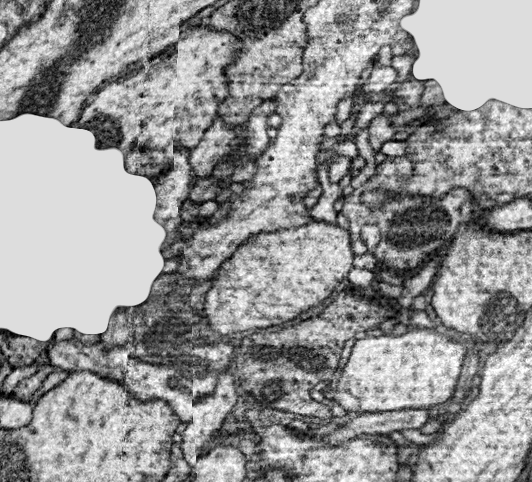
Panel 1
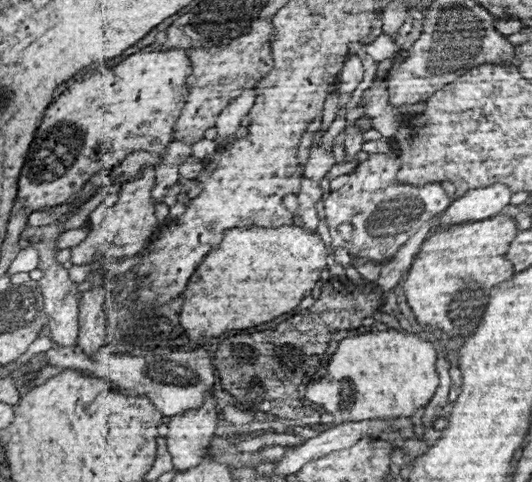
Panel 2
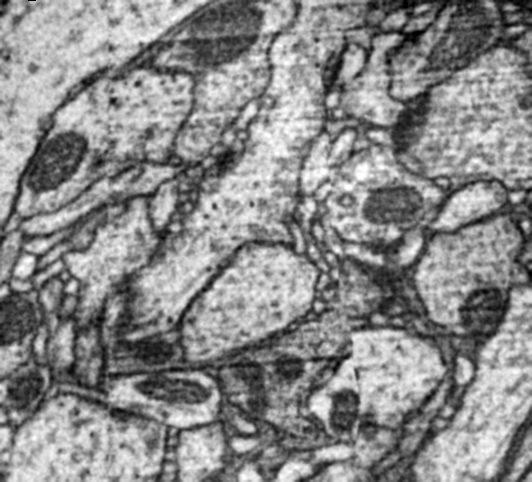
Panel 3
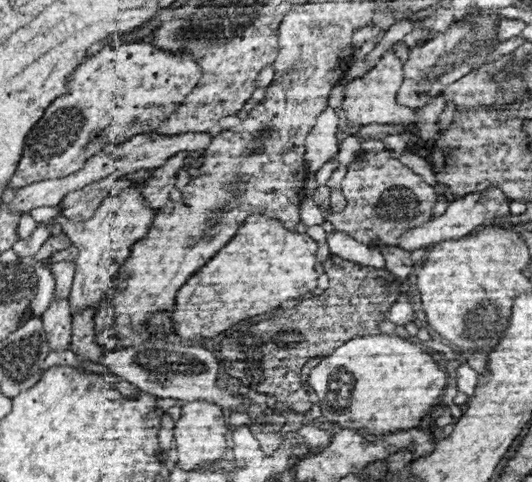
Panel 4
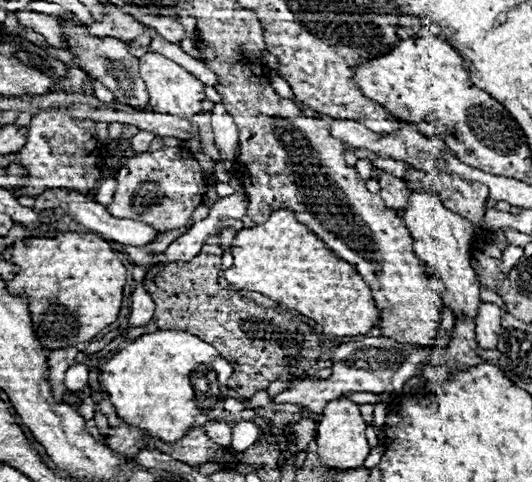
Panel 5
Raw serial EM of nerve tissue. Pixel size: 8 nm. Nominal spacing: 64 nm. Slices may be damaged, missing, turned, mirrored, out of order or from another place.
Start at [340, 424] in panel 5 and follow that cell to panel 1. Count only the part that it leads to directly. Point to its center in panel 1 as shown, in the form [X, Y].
[201, 422]

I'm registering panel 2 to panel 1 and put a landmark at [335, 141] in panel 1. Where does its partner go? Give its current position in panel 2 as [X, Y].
[312, 142]

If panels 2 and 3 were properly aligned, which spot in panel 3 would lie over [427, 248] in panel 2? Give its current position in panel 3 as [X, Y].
[430, 242]

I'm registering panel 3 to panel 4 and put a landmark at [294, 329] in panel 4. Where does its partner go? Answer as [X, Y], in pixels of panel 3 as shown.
[296, 355]

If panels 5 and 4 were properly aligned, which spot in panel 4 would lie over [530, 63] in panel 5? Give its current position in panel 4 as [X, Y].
[14, 70]

